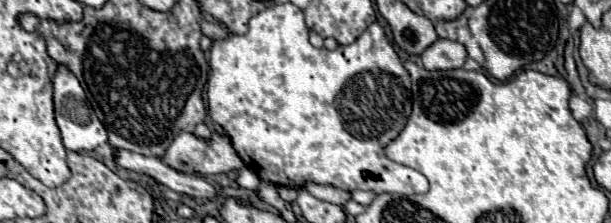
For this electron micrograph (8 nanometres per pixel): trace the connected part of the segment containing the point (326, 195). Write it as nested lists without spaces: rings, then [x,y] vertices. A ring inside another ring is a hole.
[[[307,184],[305,186],[309,190],[309,194],[313,194],[315,198],[323,200],[323,202],[331,202],[331,204],[343,204],[348,199],[350,192],[333,188],[333,186],[315,186],[315,184]]]

